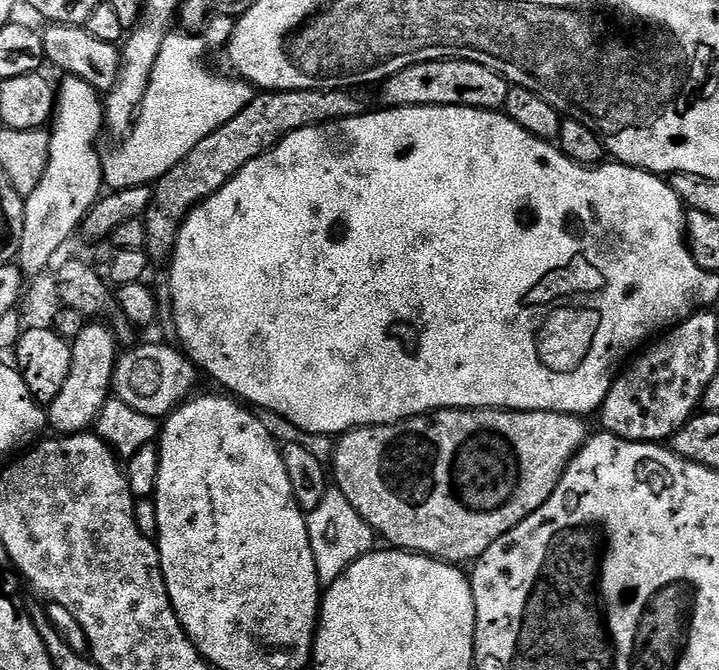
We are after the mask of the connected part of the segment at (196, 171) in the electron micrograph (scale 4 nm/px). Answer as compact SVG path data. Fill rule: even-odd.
M264 90L253 95L252 101L248 103L246 110L242 110L242 114L234 114L234 118L230 118L230 122L218 126L218 130L214 130L214 134L202 138L202 142L198 142L198 146L194 146L194 150L190 150L190 154L186 154L186 158L182 158L182 162L178 162L178 166L174 166L174 170L170 170L161 180L156 181L152 188L152 201L142 217L146 230L144 246L149 261L167 261L173 250L176 249L176 239L180 228L184 225L184 220L190 215L192 209L202 201L209 200L218 190L222 190L222 186L226 186L226 182L234 179L250 162L254 162L265 152L276 147L281 140L298 130L318 128L321 124L330 124L338 120L349 120L355 116L364 115L366 106L358 97L351 96L352 94L348 90L329 90L327 92L270 92Z

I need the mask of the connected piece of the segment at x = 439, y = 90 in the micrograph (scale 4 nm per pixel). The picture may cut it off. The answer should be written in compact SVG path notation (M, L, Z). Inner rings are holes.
M435 60L415 64L379 85L384 108L421 108L422 106L458 106L459 108L503 109L509 83L494 70L465 60Z

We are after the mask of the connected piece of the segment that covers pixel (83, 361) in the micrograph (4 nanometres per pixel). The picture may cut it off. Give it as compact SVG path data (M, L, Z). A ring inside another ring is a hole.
M85 323L82 334L78 334L72 345L72 365L66 383L58 390L58 398L47 405L46 420L56 434L75 434L91 429L95 425L101 408L110 399L112 371L116 368L117 339L107 323Z

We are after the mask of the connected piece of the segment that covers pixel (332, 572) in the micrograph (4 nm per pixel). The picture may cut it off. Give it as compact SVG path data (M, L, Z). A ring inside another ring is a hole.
M329 487L322 502L318 502L318 506L313 512L307 513L307 518L310 546L316 559L316 572L320 575L321 581L331 582L338 579L348 569L349 564L354 563L359 556L366 556L373 551L374 533L372 528L358 514L358 510L354 510L354 506L350 506L350 502L346 502L346 494L342 494L339 488Z

